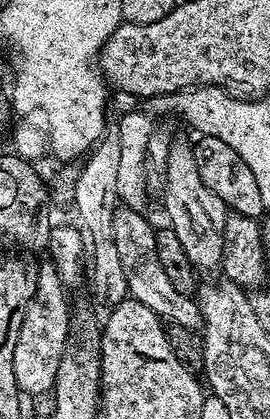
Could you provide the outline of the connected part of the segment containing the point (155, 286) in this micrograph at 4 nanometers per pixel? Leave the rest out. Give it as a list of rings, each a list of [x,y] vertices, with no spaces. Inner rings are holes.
[[[121,207],[115,212],[113,227],[114,243],[117,245],[117,252],[119,253],[119,258],[121,258],[121,265],[123,265],[128,294],[132,298],[139,300],[141,304],[147,305],[147,307],[155,312],[162,320],[170,321],[171,323],[179,324],[196,331],[200,330],[202,328],[203,317],[198,304],[196,304],[190,296],[185,296],[175,289],[171,281],[168,280],[167,273],[163,272],[163,267],[160,265],[158,258],[155,257],[153,241],[156,232],[152,225],[150,227],[140,212]]]

